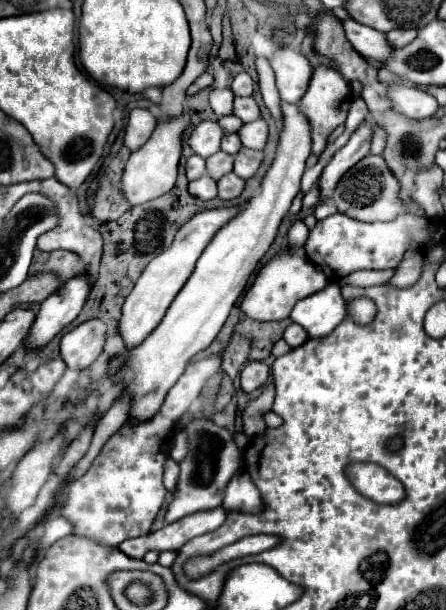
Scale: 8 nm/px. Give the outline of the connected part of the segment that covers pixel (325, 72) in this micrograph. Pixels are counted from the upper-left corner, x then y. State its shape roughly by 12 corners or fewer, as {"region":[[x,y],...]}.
{"region":[[316,66],[302,112],[312,126],[312,152],[344,124],[350,82],[334,66]]}

